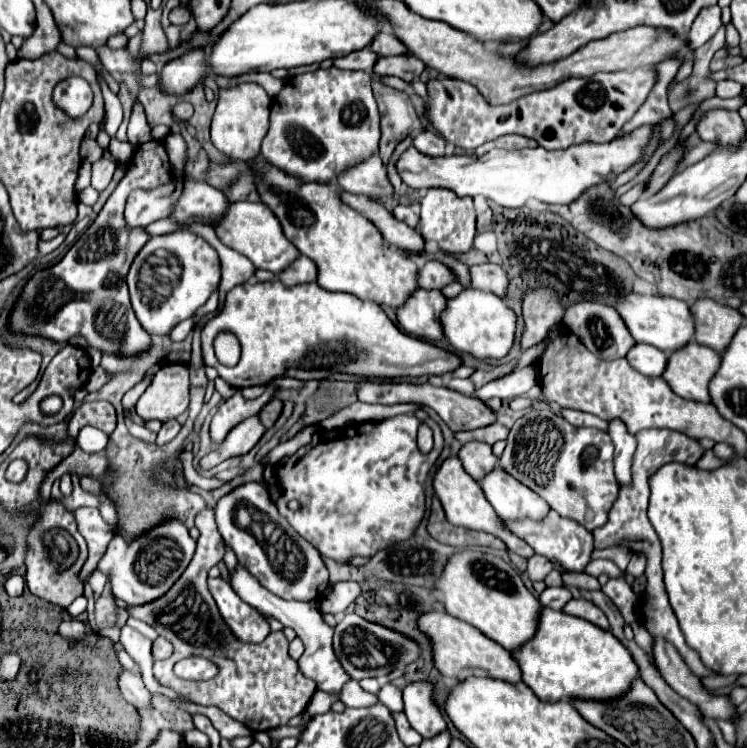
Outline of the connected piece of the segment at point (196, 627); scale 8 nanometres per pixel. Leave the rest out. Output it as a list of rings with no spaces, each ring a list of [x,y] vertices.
[[[213,508],[199,512],[195,518],[195,526],[199,528],[201,536],[197,540],[195,556],[189,562],[183,576],[179,576],[179,580],[171,586],[171,590],[167,590],[159,600],[151,600],[151,604],[141,604],[139,608],[129,604],[127,614],[147,622],[157,630],[159,636],[173,642],[173,648],[179,650],[177,658],[187,658],[189,652],[211,658],[221,666],[221,674],[205,682],[189,682],[175,678],[171,656],[167,660],[159,660],[153,664],[155,678],[159,684],[179,692],[179,696],[195,704],[217,706],[233,720],[245,724],[251,732],[263,732],[269,728],[283,726],[293,716],[305,710],[317,686],[311,678],[305,678],[301,674],[297,662],[289,656],[287,652],[289,640],[285,638],[283,632],[271,632],[261,644],[243,644],[231,634],[231,630],[219,616],[217,604],[207,588],[209,568],[215,566],[225,554],[225,544],[217,530]]]

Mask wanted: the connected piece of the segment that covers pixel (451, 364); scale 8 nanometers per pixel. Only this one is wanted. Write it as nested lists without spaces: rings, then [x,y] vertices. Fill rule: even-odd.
[[[279,280],[269,282],[243,282],[237,284],[227,292],[225,306],[217,318],[205,324],[201,330],[201,346],[203,346],[203,360],[207,366],[213,366],[219,376],[231,384],[233,388],[245,388],[245,386],[257,386],[257,384],[269,384],[275,376],[283,372],[283,368],[289,364],[293,366],[295,378],[301,380],[313,380],[319,378],[319,370],[339,370],[339,372],[351,372],[361,374],[365,378],[407,378],[407,376],[431,376],[431,374],[447,374],[453,372],[461,360],[433,344],[427,344],[425,340],[413,338],[405,332],[401,332],[383,312],[383,308],[375,302],[359,300],[357,296],[345,294],[345,292],[329,292],[323,290],[317,282],[311,284],[299,284],[293,288],[283,286]],[[221,332],[231,332],[237,336],[241,344],[241,360],[235,368],[223,366],[213,352],[213,340]]]

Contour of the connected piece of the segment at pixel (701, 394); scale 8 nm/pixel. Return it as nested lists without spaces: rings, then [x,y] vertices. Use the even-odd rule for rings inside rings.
[[[691,342],[669,356],[663,378],[681,398],[711,402],[709,382],[715,370],[719,370],[719,364],[721,354],[717,354],[713,348]]]

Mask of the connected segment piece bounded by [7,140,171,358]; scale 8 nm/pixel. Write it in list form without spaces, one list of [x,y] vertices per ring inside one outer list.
[[[161,140],[139,144],[133,152],[129,168],[105,202],[103,210],[87,232],[69,248],[69,252],[55,264],[37,270],[23,286],[15,306],[9,312],[9,332],[21,336],[41,336],[59,344],[69,342],[73,336],[83,336],[87,348],[99,350],[109,356],[129,358],[151,348],[151,336],[137,322],[129,292],[127,292],[127,242],[129,230],[123,220],[123,210],[129,192],[135,188],[151,190],[171,180],[171,164]]]

